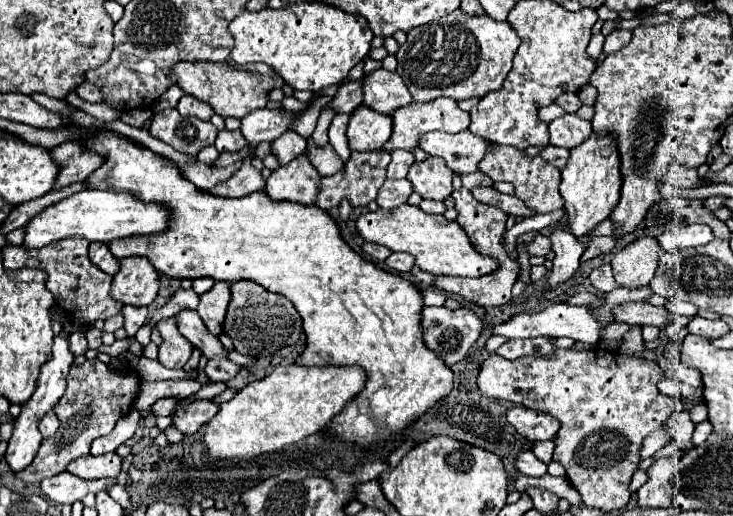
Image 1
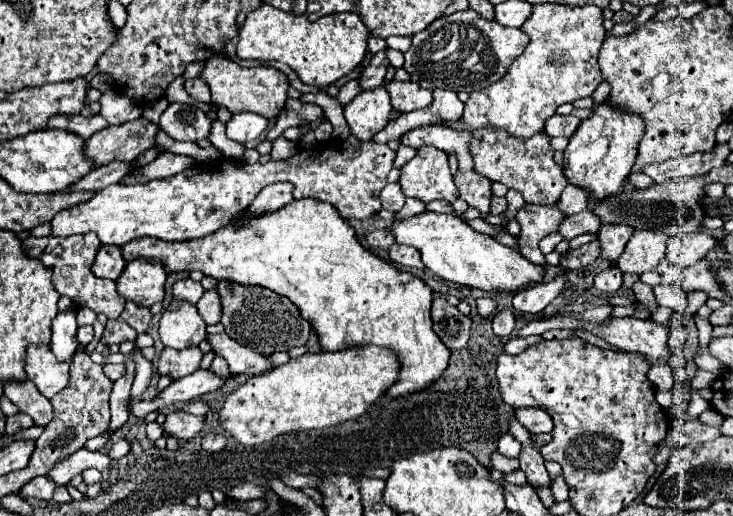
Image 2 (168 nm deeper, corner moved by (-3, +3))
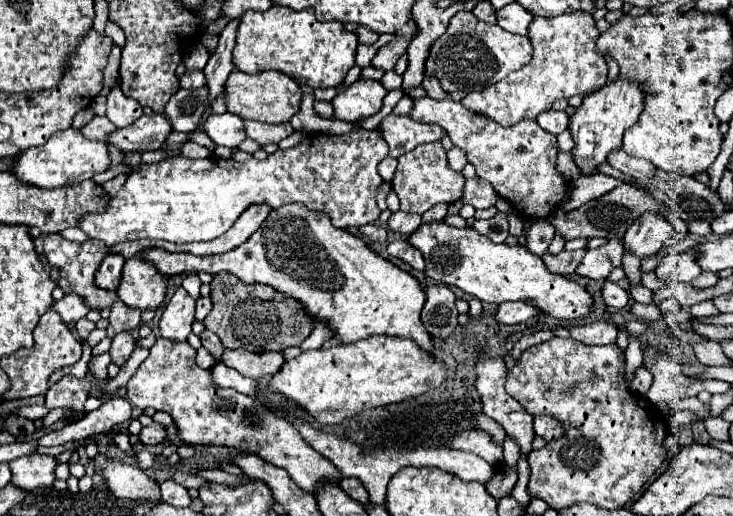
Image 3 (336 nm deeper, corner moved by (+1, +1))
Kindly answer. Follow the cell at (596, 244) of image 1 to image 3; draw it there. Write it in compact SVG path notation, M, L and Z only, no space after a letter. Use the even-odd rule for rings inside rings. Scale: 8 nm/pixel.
M578 249L578 251L560 251L558 255L552 255L552 253L544 253L542 255L542 261L546 263L546 267L552 271L552 273L558 273L558 275L572 275L576 271L576 267L580 265L580 261L584 259L586 255L586 249Z

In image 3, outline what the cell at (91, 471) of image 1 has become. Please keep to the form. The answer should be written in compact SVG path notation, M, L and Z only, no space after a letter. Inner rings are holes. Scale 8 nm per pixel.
M30 453L28 457L18 457L16 461L10 461L12 471L12 485L18 485L18 489L36 489L36 487L48 487L54 481L54 457Z

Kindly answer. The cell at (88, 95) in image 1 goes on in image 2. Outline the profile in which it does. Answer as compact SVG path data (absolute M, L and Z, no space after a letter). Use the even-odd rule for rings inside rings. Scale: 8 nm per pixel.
M108 89L100 97L100 115L110 125L120 125L138 119L142 115L142 107L136 101L126 99L126 95L120 95L120 91Z

